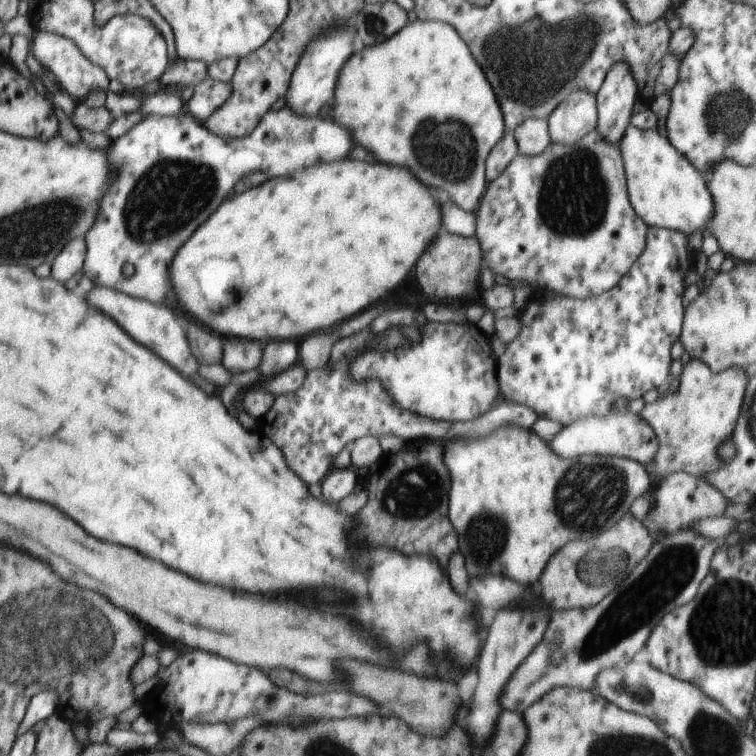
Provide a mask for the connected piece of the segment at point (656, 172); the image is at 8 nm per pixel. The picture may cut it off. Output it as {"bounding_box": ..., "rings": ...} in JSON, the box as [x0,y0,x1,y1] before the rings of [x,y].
{"bounding_box":[617,124,715,235],"rings":[[[632,124],[617,144],[620,144],[622,160],[628,160],[627,192],[632,192],[632,204],[636,204],[636,212],[644,216],[644,222],[649,227],[664,228],[689,235],[696,230],[703,231],[708,222],[715,218],[715,197],[708,188],[705,174],[697,169],[671,141],[661,136],[658,130],[642,130]]]}

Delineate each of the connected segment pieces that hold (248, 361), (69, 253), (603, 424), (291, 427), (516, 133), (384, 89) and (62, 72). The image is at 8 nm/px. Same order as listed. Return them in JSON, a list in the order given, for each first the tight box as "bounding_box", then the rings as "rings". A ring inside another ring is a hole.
[{"bounding_box":[222,338,266,374],"rings":[[[234,338],[234,340],[230,340],[226,344],[226,352],[224,352],[222,364],[234,374],[258,370],[262,365],[265,348],[266,346],[262,346],[260,342]]]},{"bounding_box":[52,238,88,282],"rings":[[[76,238],[70,242],[52,266],[52,276],[60,282],[70,282],[74,276],[84,271],[88,256],[87,239]]]},{"bounding_box":[549,410,660,466],"rings":[[[630,410],[624,412],[612,411],[608,416],[588,416],[569,424],[560,430],[549,442],[550,448],[564,458],[576,458],[588,454],[588,456],[618,456],[638,461],[646,466],[648,462],[656,460],[656,452],[660,450],[659,438],[656,432],[644,422],[638,414]]]},{"bounding_box":[256,327,539,486],"rings":[[[366,327],[364,330],[340,340],[334,347],[332,364],[328,368],[309,370],[304,386],[299,391],[277,395],[274,408],[266,416],[256,420],[262,428],[262,432],[266,436],[270,436],[280,448],[284,448],[284,454],[286,454],[290,468],[296,474],[300,474],[300,478],[304,478],[306,484],[312,486],[312,484],[324,482],[324,478],[327,478],[329,473],[333,471],[336,458],[346,448],[352,448],[352,444],[356,444],[358,438],[364,436],[380,438],[386,434],[398,434],[398,437],[405,441],[438,442],[438,440],[442,440],[444,442],[444,440],[466,436],[468,428],[472,424],[478,430],[476,438],[484,438],[500,426],[512,424],[512,426],[531,429],[538,420],[539,416],[534,409],[504,399],[482,418],[454,424],[454,422],[416,416],[409,410],[400,408],[390,398],[384,384],[378,380],[360,382],[359,385],[352,387],[352,378],[348,372],[350,372],[350,364],[352,364],[356,354],[370,350],[370,348],[372,350],[388,350],[388,344],[394,350],[394,348],[406,344],[407,339],[402,328],[392,328],[390,340],[388,340],[388,332],[378,338],[369,327]]]},{"bounding_box":[513,118,551,156],"rings":[[[528,118],[513,130],[513,136],[518,142],[519,154],[538,156],[542,154],[551,142],[548,118]]]},{"bounding_box":[331,21,504,213],"rings":[[[408,21],[388,40],[375,46],[365,46],[350,56],[338,82],[334,102],[336,112],[331,117],[342,126],[352,124],[352,128],[356,128],[356,136],[360,136],[360,144],[372,150],[378,160],[406,166],[430,188],[442,190],[442,194],[446,192],[445,199],[452,198],[450,202],[474,213],[479,208],[484,190],[487,190],[484,162],[504,136],[504,116],[498,98],[478,64],[466,41],[450,23]],[[452,118],[456,126],[470,132],[452,132]]]},{"bounding_box":[33,29,111,100],"rings":[[[34,29],[33,36],[35,37],[33,54],[43,62],[45,67],[52,70],[59,85],[72,97],[76,96],[78,100],[87,100],[92,92],[109,90],[111,77],[108,76],[107,69],[99,64],[94,64],[94,61],[84,54],[83,49],[75,40],[56,32],[37,29]]]}]

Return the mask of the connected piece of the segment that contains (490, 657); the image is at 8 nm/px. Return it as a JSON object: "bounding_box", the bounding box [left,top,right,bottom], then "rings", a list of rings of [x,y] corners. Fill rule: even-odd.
{"bounding_box":[466,610,548,748],"rings":[[[500,610],[494,618],[494,622],[488,628],[488,638],[484,642],[484,648],[480,650],[478,658],[478,686],[474,690],[474,700],[466,718],[466,728],[472,738],[472,742],[478,748],[486,748],[492,742],[496,720],[502,714],[500,708],[500,694],[510,680],[512,672],[522,664],[522,660],[532,652],[532,648],[542,640],[542,634],[548,624],[548,614],[536,612],[536,610]]]}

